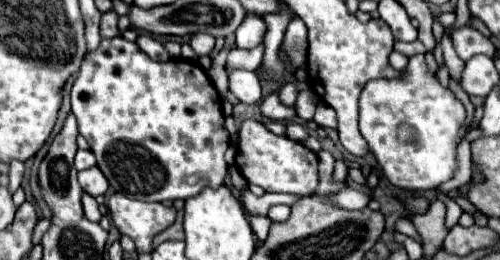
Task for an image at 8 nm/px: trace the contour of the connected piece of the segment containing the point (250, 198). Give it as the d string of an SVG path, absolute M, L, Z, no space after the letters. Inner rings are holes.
M246 186L246 188L242 190L240 200L242 200L242 204L244 204L244 208L246 208L248 212L254 212L254 214L264 216L264 214L268 214L270 206L282 204L282 200L284 200L284 202L290 202L290 206L292 206L292 204L296 204L296 202L300 200L300 196L292 196L292 194L264 194L264 196L258 198L258 196L254 196L254 194L250 192L250 188Z

